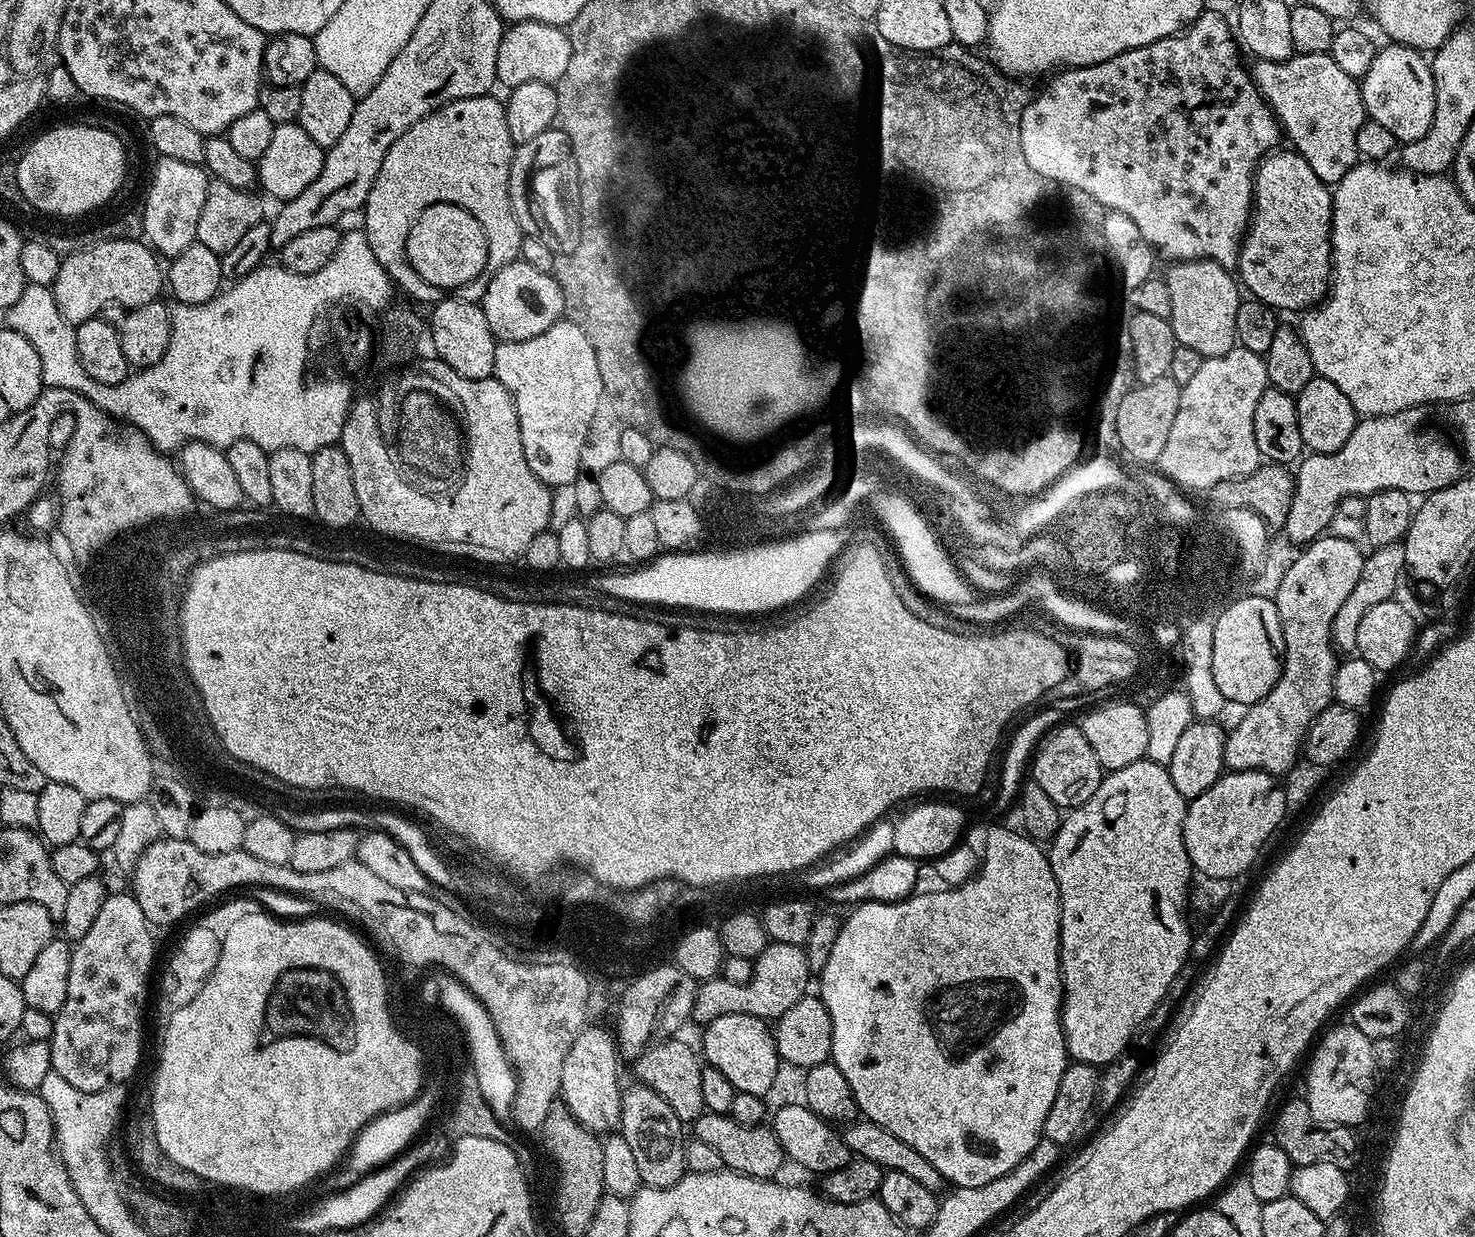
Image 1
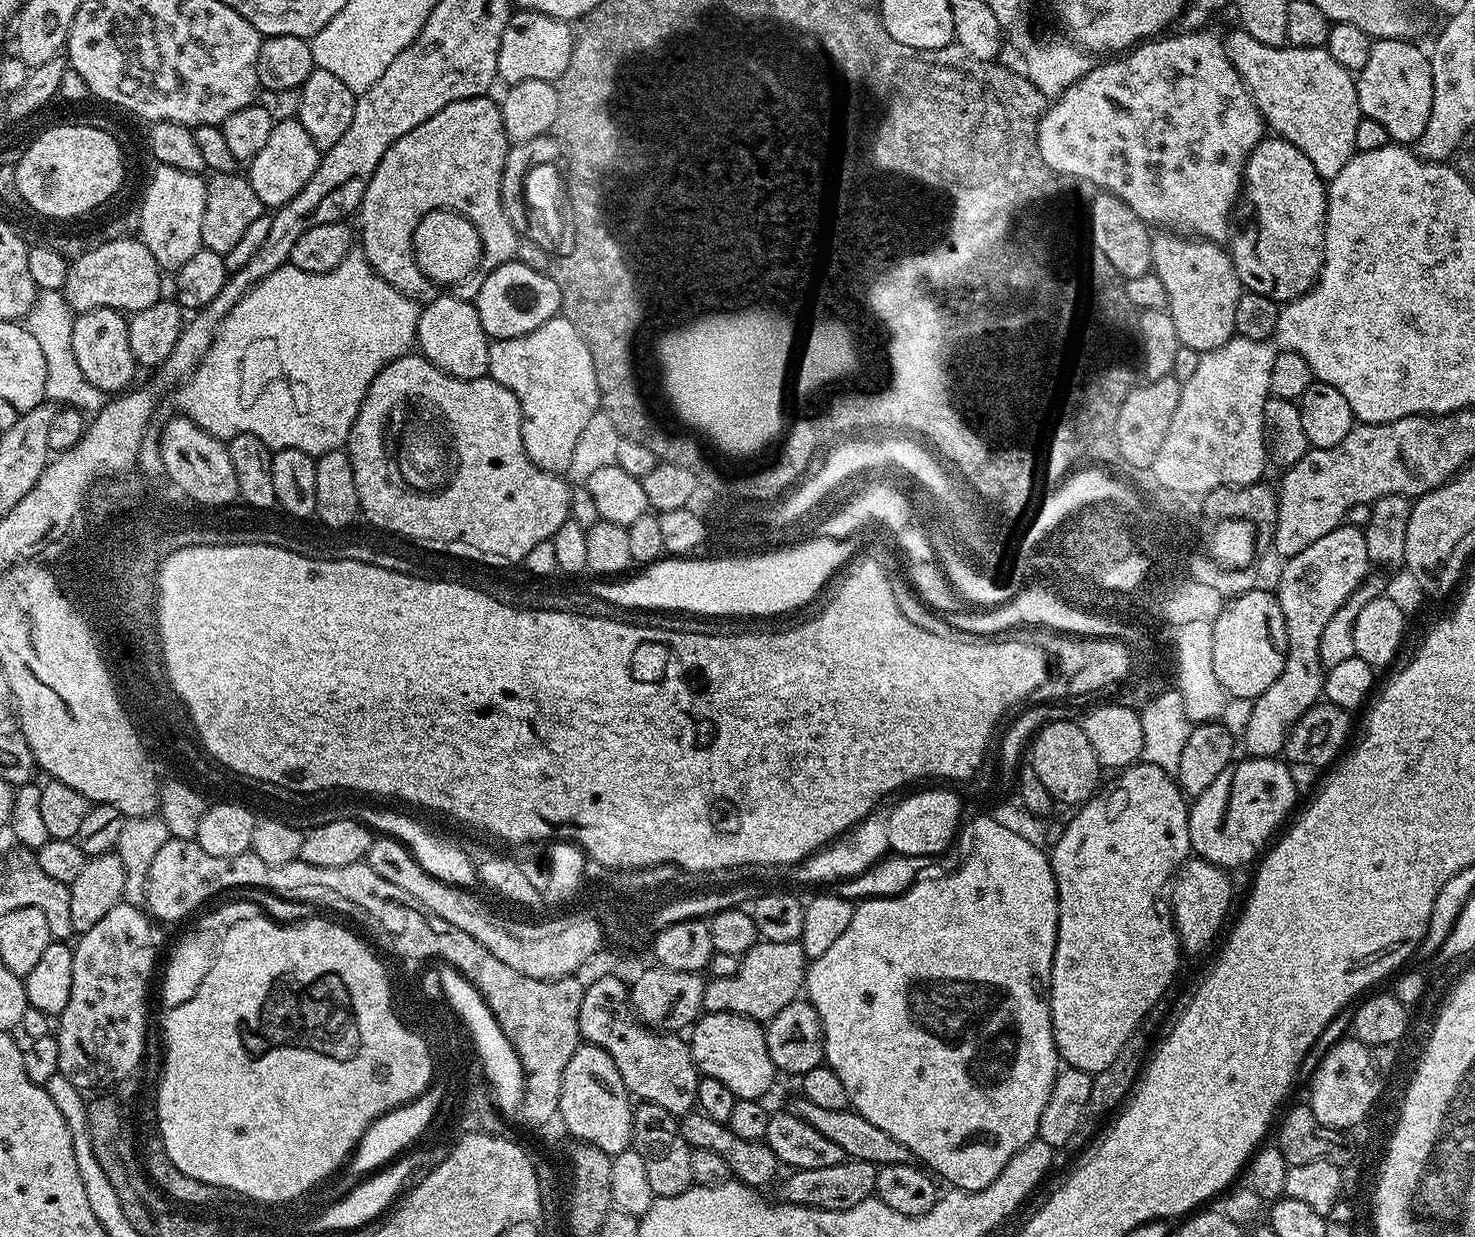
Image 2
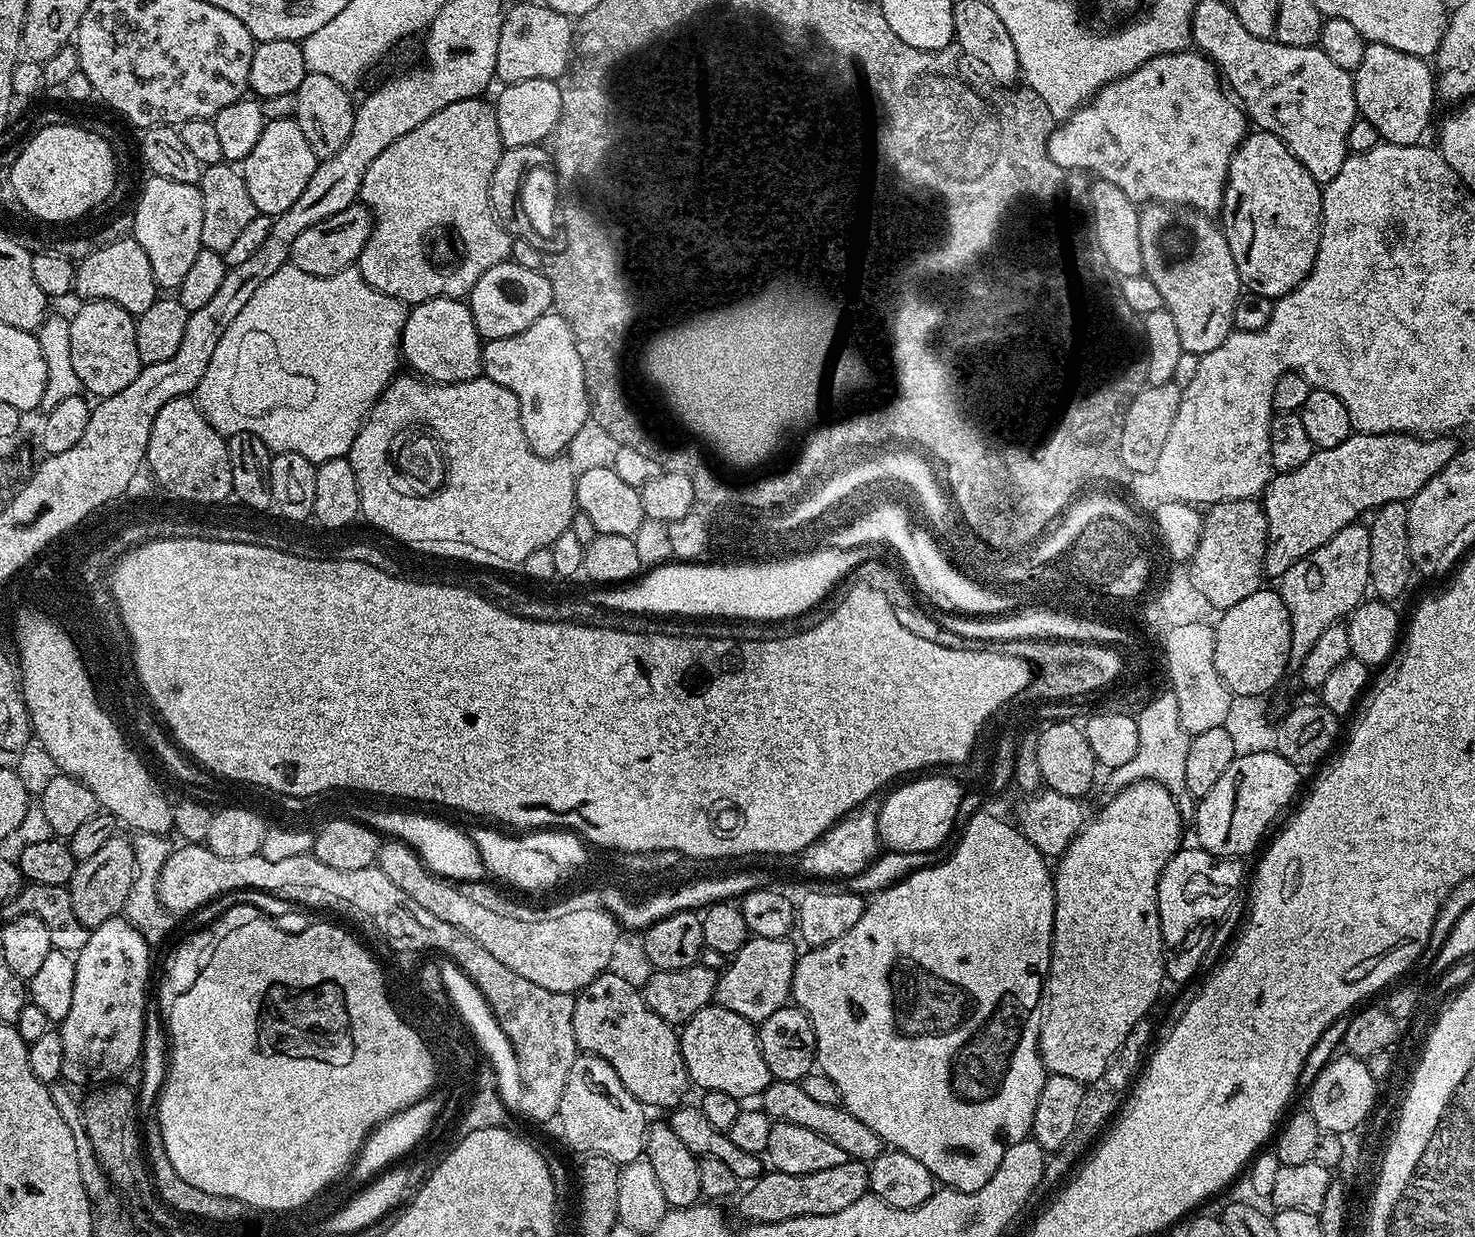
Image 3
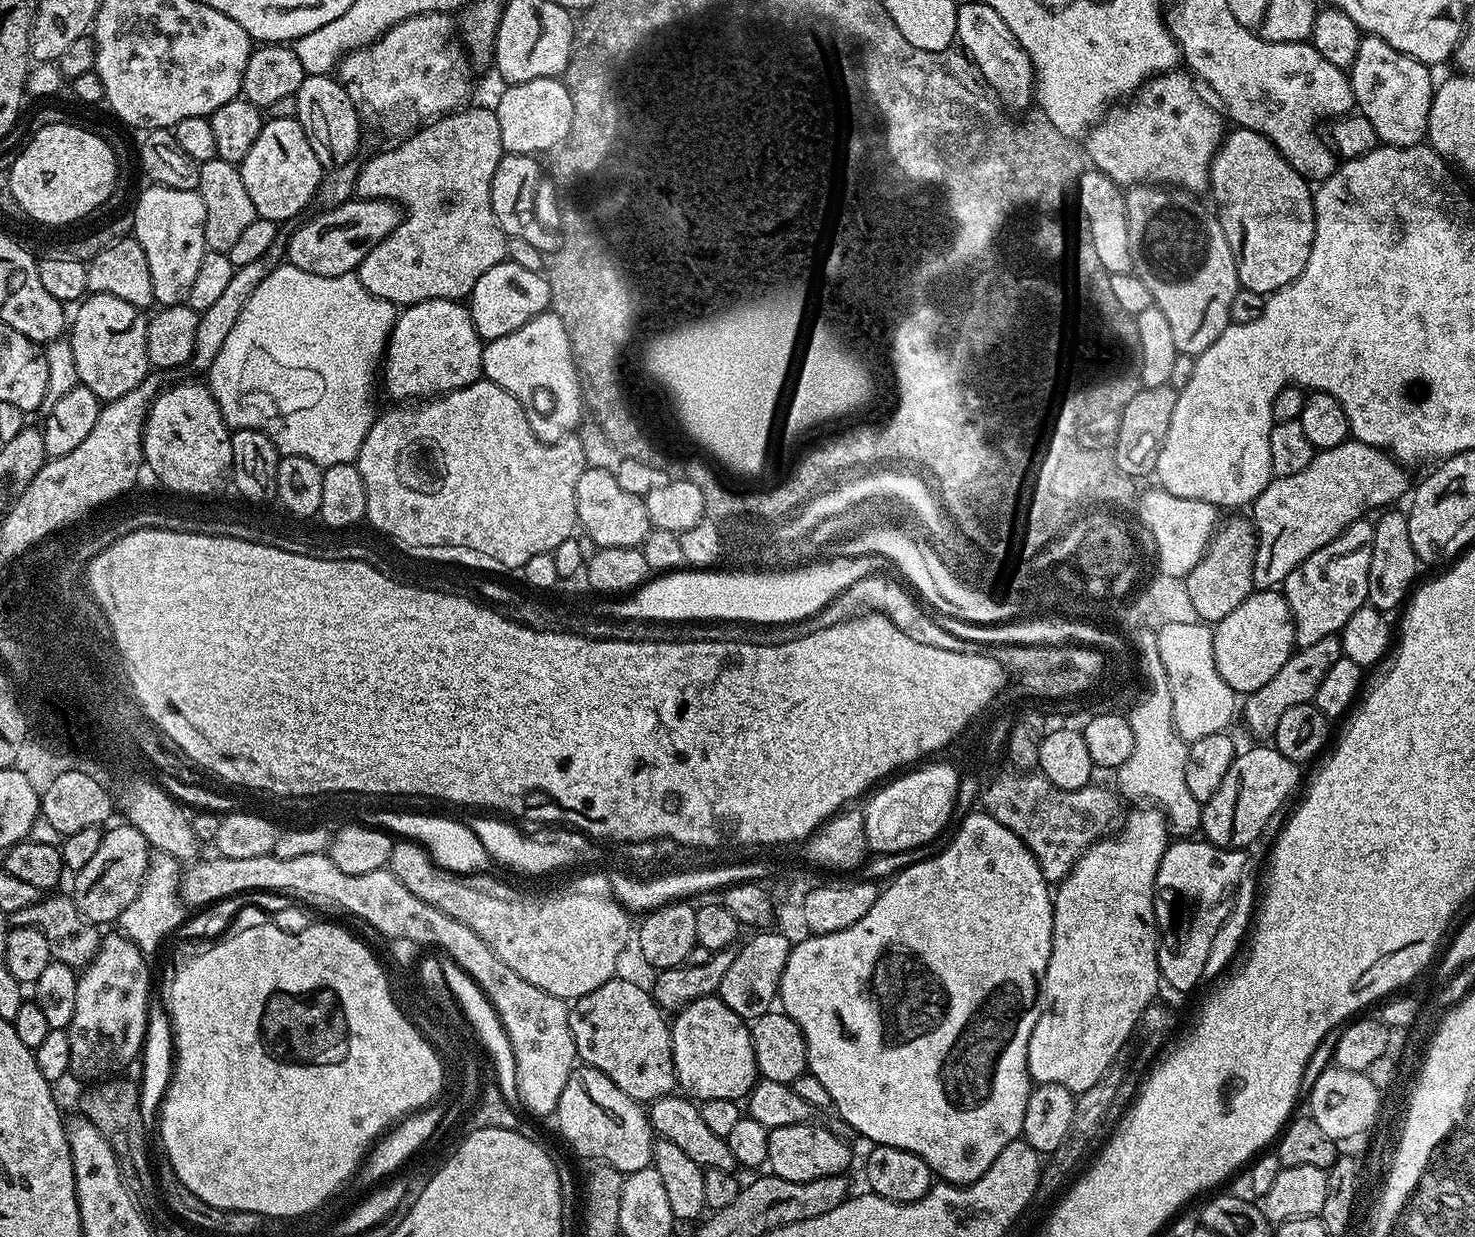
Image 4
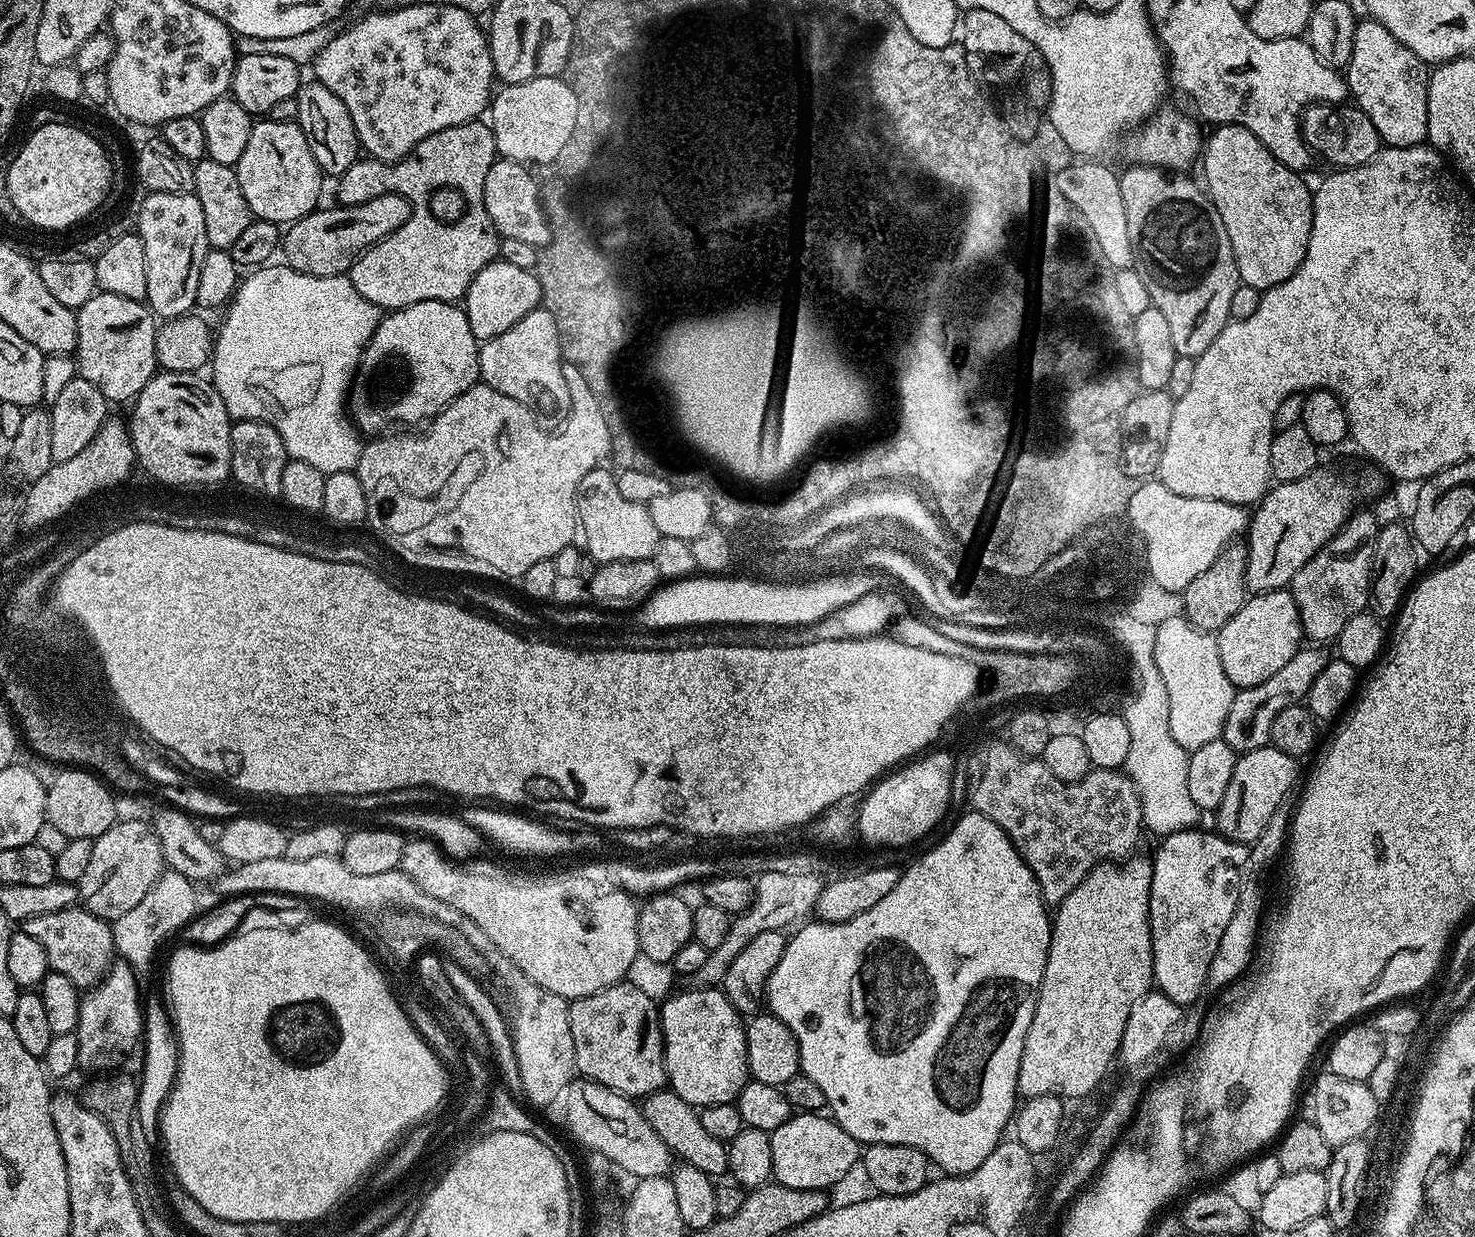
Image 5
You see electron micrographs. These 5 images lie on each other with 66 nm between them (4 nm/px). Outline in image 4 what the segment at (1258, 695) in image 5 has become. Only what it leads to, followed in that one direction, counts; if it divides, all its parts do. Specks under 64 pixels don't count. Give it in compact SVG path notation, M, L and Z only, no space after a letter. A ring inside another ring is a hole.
M1333 634L1322 638L1322 642L1314 642L1314 646L1305 648L1296 648L1286 666L1266 682L1258 690L1247 693L1242 700L1242 716L1244 712L1244 724L1256 736L1275 737L1276 727L1282 714L1290 710L1290 706L1302 706L1311 704L1315 701L1318 694L1318 686L1322 686L1322 681L1326 679L1326 673L1329 672L1334 662L1338 662L1343 656L1342 642L1339 635Z

